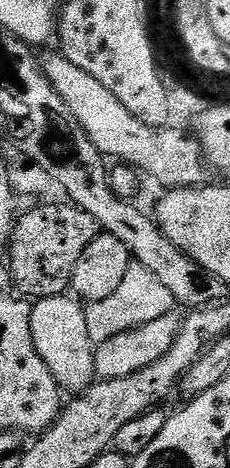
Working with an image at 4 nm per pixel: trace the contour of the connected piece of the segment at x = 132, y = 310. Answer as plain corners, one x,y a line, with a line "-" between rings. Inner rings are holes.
132,264
129,271
125,271
125,279
109,299
92,301
85,308
85,327
89,327
89,339
96,346
112,339
122,332
133,331
145,324
152,323
161,316
169,315
176,308
173,295
160,283
157,275
140,265

